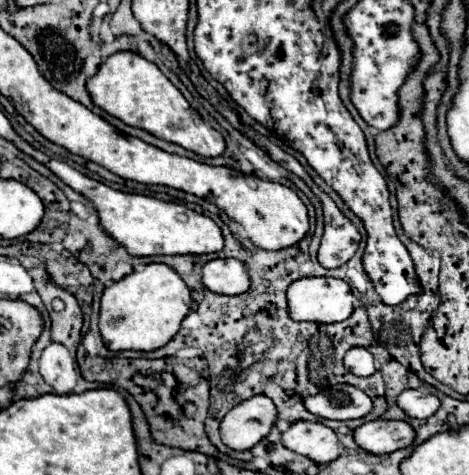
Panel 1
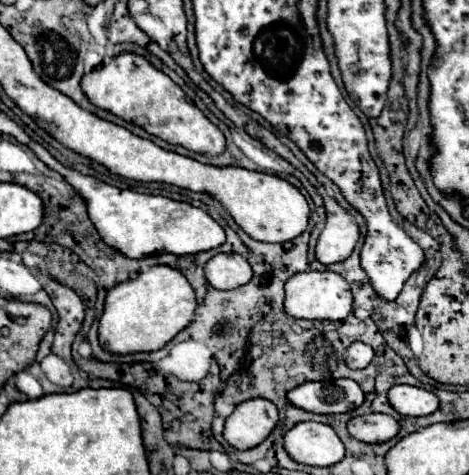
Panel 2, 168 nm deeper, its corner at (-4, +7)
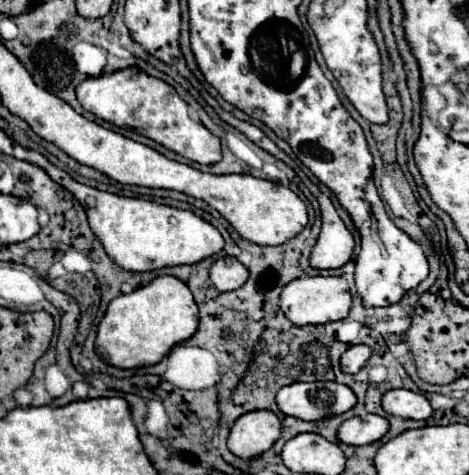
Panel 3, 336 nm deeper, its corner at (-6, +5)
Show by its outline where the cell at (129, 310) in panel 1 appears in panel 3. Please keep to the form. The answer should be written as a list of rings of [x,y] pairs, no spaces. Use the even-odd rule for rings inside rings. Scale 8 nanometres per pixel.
[[[162,275],[146,287],[118,295],[110,301],[106,315],[98,325],[96,353],[110,365],[122,369],[146,367],[158,363],[176,343],[194,335],[198,327],[198,305],[186,283],[174,275]]]

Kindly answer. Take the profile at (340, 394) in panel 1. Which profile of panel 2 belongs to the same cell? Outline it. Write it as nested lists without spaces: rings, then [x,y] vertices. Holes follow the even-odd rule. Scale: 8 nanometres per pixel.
[[[332,379],[332,381],[308,381],[292,391],[288,391],[288,401],[310,413],[346,413],[356,409],[364,401],[362,389],[352,379]]]

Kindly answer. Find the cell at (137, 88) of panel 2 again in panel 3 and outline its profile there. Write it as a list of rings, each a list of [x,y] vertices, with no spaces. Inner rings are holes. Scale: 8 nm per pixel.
[[[126,67],[100,77],[88,77],[76,87],[78,101],[82,107],[96,117],[110,121],[118,127],[130,127],[136,133],[164,145],[166,149],[196,161],[196,163],[218,163],[222,159],[220,139],[208,131],[200,121],[192,121],[188,115],[186,101],[166,81],[152,77],[138,67]]]

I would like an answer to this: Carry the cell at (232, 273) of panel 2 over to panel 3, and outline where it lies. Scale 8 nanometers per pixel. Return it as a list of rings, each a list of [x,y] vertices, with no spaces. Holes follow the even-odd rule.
[[[220,257],[210,267],[210,281],[218,291],[234,291],[248,281],[248,269],[236,257]]]

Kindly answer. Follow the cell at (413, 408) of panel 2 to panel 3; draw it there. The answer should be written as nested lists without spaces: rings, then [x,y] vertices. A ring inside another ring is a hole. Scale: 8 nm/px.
[[[392,389],[382,397],[382,407],[386,413],[404,419],[428,419],[432,415],[432,405],[422,393],[408,389]]]

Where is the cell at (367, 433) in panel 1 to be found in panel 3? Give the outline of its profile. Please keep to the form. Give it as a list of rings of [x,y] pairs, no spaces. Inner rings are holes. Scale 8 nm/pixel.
[[[364,415],[352,417],[338,427],[338,439],[346,445],[368,445],[380,441],[386,431],[390,431],[390,423],[386,417],[380,415]]]

